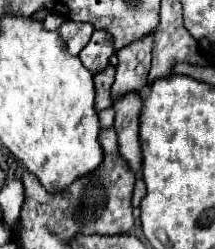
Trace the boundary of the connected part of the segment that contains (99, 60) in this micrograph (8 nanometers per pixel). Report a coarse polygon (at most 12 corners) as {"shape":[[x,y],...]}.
{"shape":[[97,30],[79,58],[91,74],[107,68],[115,54],[111,36]]}

